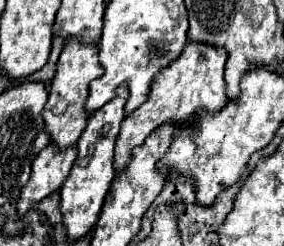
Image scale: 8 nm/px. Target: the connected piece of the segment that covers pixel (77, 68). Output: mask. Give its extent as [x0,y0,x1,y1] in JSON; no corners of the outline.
[43,39,103,149]

